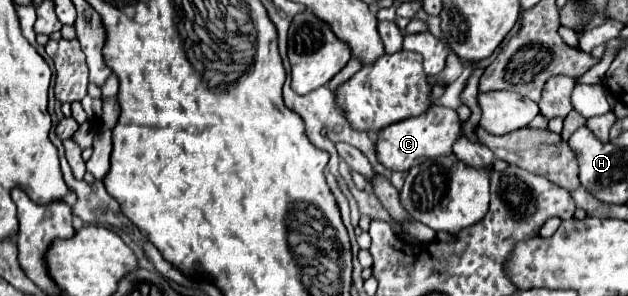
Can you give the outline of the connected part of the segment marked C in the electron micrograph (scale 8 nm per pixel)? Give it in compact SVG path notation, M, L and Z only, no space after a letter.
M432 105L426 113L418 117L408 117L400 123L392 123L382 131L378 131L378 143L376 143L378 161L390 171L410 171L414 165L420 165L430 157L452 155L452 147L454 141L458 141L458 135L462 137L462 121L456 115L456 111Z

